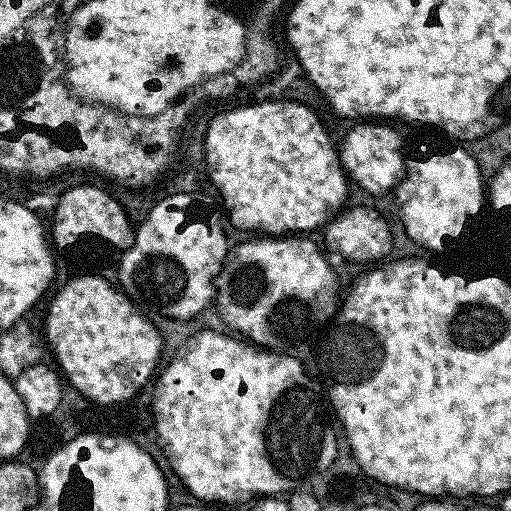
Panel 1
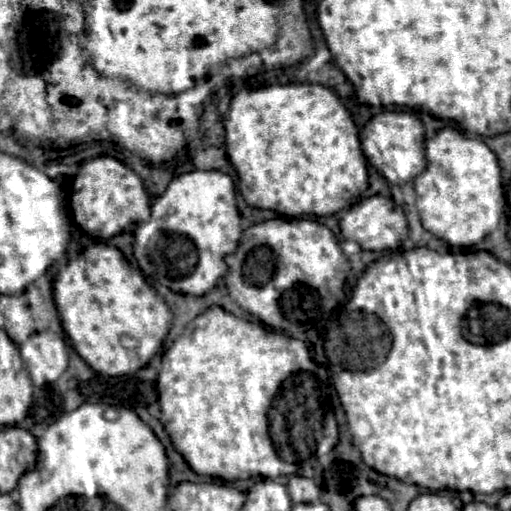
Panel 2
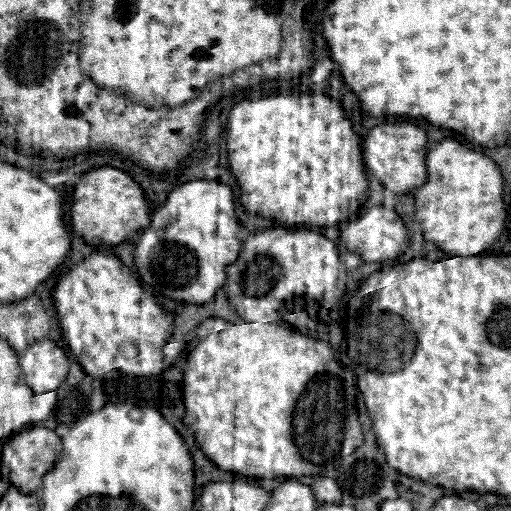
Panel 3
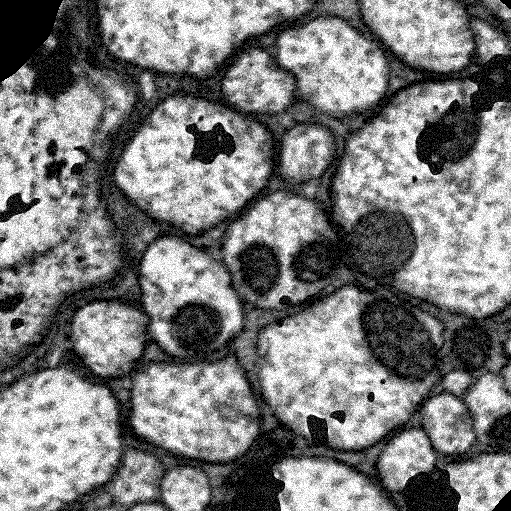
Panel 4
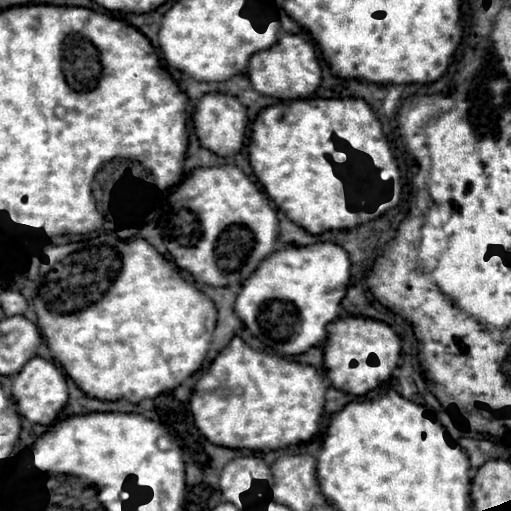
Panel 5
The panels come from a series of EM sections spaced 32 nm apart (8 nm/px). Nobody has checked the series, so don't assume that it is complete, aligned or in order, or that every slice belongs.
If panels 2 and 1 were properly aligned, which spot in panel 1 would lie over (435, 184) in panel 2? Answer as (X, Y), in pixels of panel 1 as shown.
(417, 191)

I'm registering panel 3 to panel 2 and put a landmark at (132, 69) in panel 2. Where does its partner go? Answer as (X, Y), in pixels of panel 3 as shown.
(134, 79)

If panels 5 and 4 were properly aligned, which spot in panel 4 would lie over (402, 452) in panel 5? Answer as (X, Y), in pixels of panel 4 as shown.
(42, 419)

